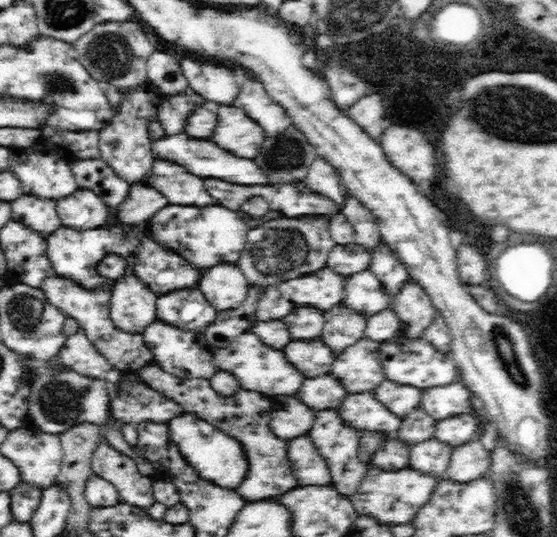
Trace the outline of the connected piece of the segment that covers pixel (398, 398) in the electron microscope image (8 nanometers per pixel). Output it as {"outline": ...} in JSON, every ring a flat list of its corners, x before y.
{"outline":[[391,380,383,381,374,391,381,403,401,418,420,407,421,398,425,393,425,390,421,388,399,384]]}

